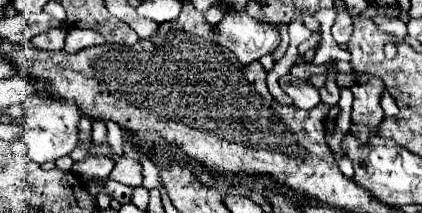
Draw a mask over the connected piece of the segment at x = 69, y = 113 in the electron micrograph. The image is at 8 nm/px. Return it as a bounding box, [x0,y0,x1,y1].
[22,94,80,162]

